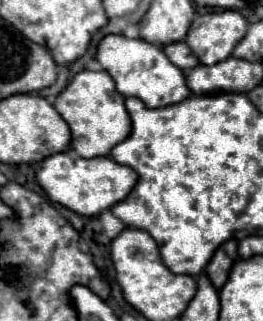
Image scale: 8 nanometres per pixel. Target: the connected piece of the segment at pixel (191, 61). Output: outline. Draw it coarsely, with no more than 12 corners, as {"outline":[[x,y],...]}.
{"outline":[[184,41],[162,47],[166,57],[190,71],[200,61]]}

